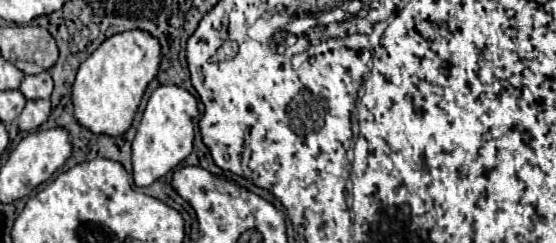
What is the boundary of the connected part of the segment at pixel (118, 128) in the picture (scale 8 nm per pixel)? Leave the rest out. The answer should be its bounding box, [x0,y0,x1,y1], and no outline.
[72,30,160,134]

